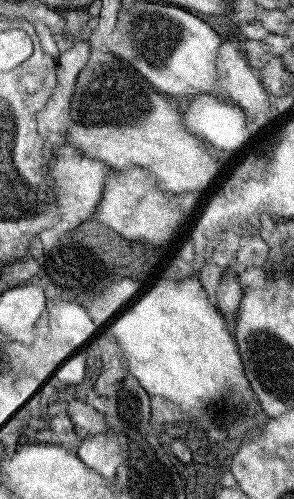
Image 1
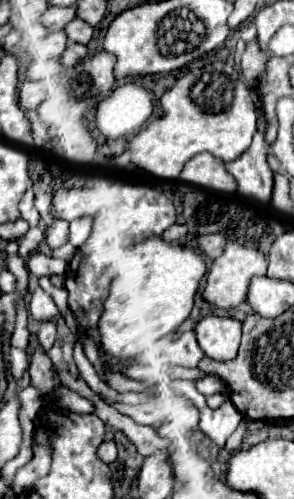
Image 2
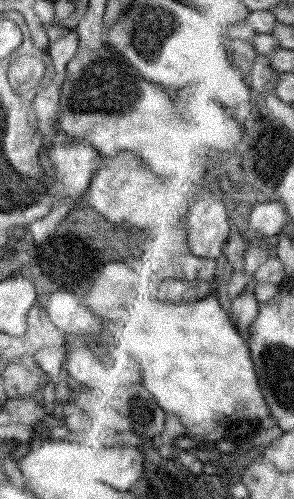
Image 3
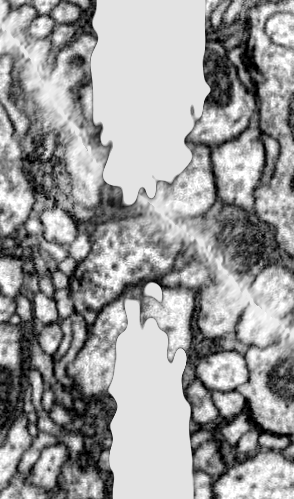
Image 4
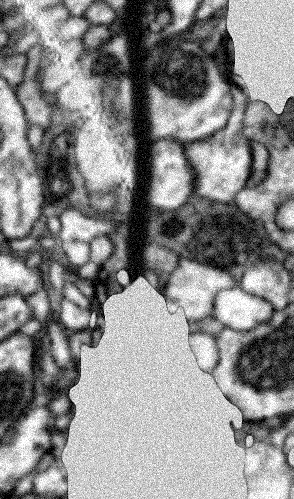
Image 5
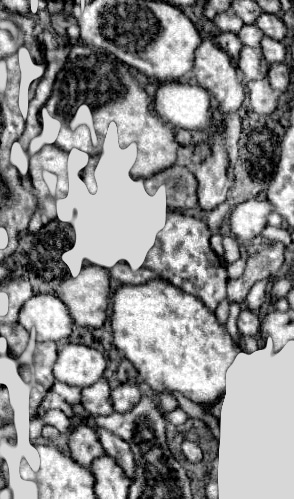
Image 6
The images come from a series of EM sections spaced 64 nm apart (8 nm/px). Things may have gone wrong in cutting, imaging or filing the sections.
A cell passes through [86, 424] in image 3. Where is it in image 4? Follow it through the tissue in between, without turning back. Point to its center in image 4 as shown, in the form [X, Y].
[208, 457]

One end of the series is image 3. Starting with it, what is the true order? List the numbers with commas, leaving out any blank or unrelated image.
3, 1, 6, 4, 5, 2

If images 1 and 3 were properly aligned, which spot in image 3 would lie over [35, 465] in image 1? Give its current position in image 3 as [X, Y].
[48, 461]

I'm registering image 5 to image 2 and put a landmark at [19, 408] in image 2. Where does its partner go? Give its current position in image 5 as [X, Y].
[38, 419]

